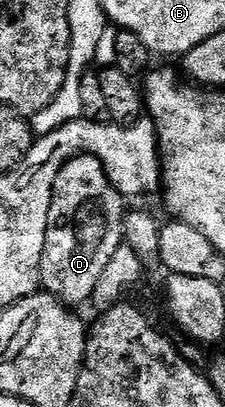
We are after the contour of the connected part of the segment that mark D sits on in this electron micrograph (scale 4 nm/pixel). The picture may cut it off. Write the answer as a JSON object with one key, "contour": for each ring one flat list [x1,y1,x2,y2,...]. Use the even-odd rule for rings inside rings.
{"contour":[[77,155,69,163,62,165,58,177,54,177,46,245,42,249,40,262,40,287,47,294,53,295,65,305,87,304,91,300,106,265,110,265,110,257,114,257,114,253,118,253,124,243,124,203,125,196,108,180,105,160,95,159,92,155]]}

